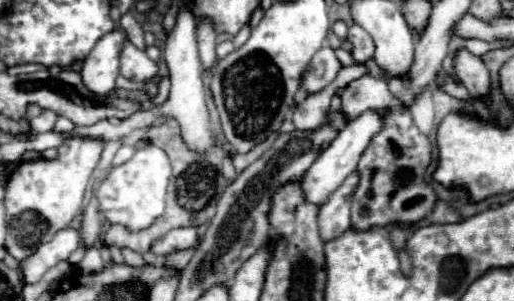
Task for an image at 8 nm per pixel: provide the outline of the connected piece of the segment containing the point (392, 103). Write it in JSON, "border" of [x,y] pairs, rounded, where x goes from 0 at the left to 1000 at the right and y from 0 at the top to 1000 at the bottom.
{"border":[[[718,246],[675,279],[663,312],[663,372],[675,405],[698,392],[714,365],[730,365],[741,385],[745,432],[722,458],[691,565],[698,605],[683,651],[683,757],[718,764],[726,751],[761,744],[807,751],[831,724],[850,678],[850,645],[827,598],[827,571],[839,545],[839,472],[807,419],[796,352],[757,306],[753,266]]]}

